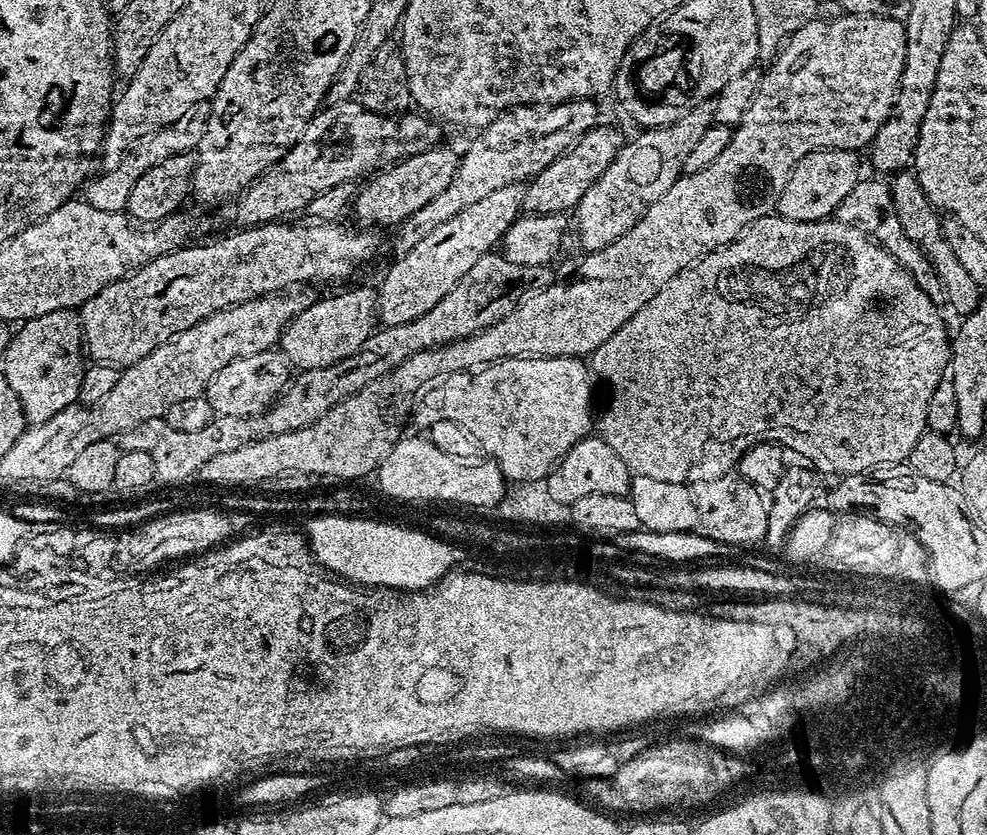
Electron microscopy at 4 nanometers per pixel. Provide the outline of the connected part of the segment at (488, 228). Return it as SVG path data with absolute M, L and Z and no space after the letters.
M505 182L496 189L492 189L478 202L466 206L465 210L450 218L449 222L442 222L437 229L420 239L390 268L385 276L381 277L377 287L377 317L383 325L408 322L410 318L417 318L424 310L428 310L438 302L438 298L452 287L453 283L459 279L459 276L463 275L463 272L467 271L468 267L481 263L488 245L493 242L494 238L498 237L502 228L510 222L512 215L517 214L525 205L523 203L523 186L512 183Z

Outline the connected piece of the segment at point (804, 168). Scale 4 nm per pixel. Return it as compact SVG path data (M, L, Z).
M833 148L830 152L818 152L806 160L780 189L774 201L775 211L794 224L825 224L845 211L844 207L851 202L860 184L860 176L862 180L862 160L855 151Z

